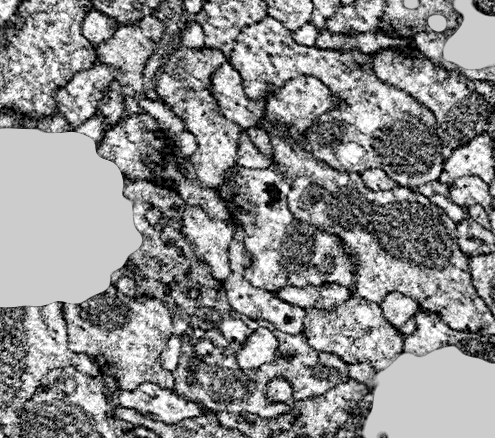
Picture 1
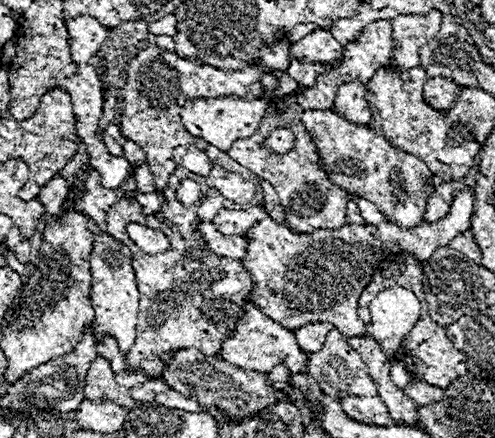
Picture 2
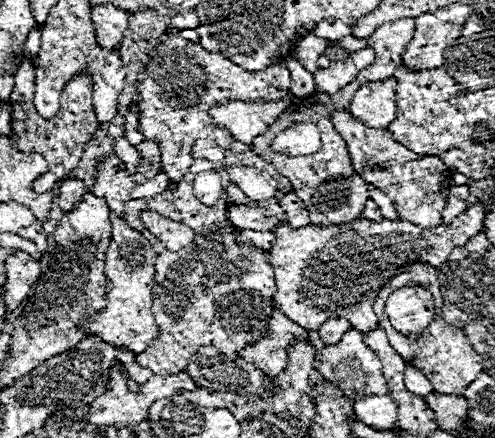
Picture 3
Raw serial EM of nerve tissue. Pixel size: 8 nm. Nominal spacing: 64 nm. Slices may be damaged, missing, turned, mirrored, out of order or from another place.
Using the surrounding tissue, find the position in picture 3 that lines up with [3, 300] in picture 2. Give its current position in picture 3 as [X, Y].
[21, 291]

